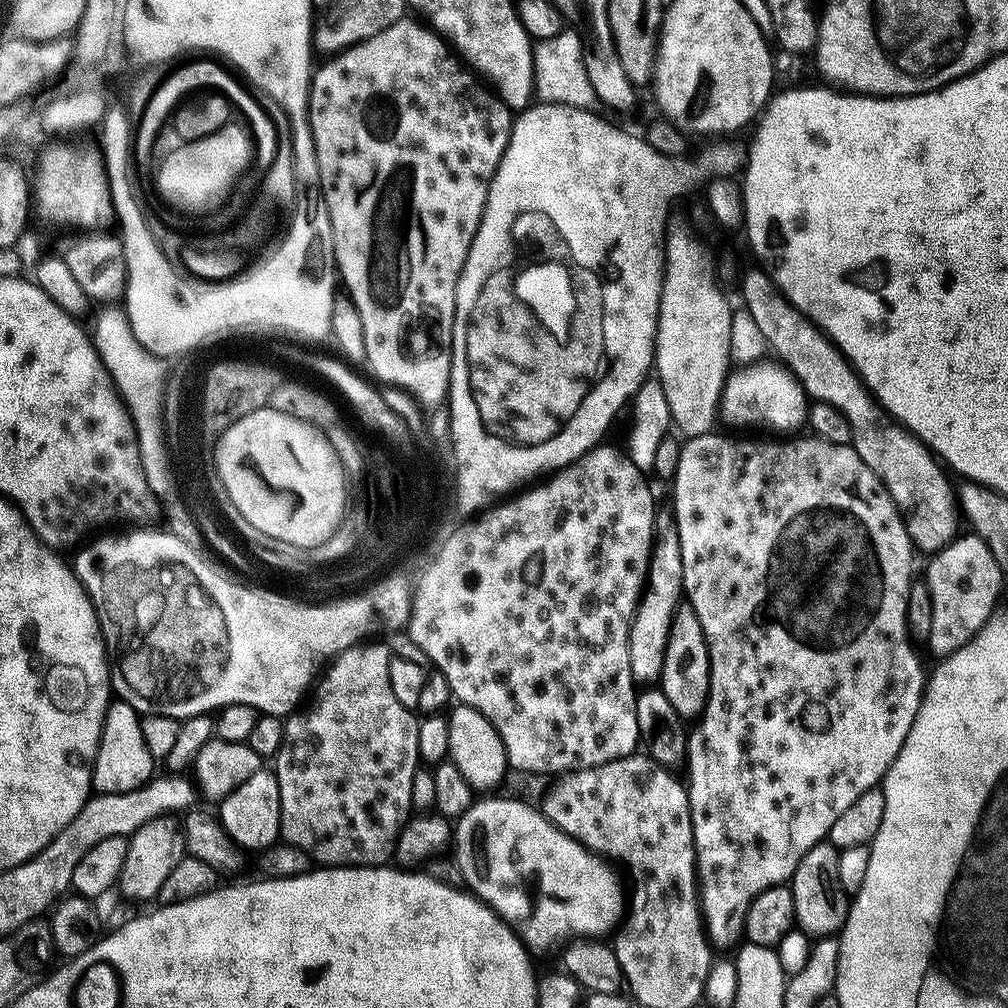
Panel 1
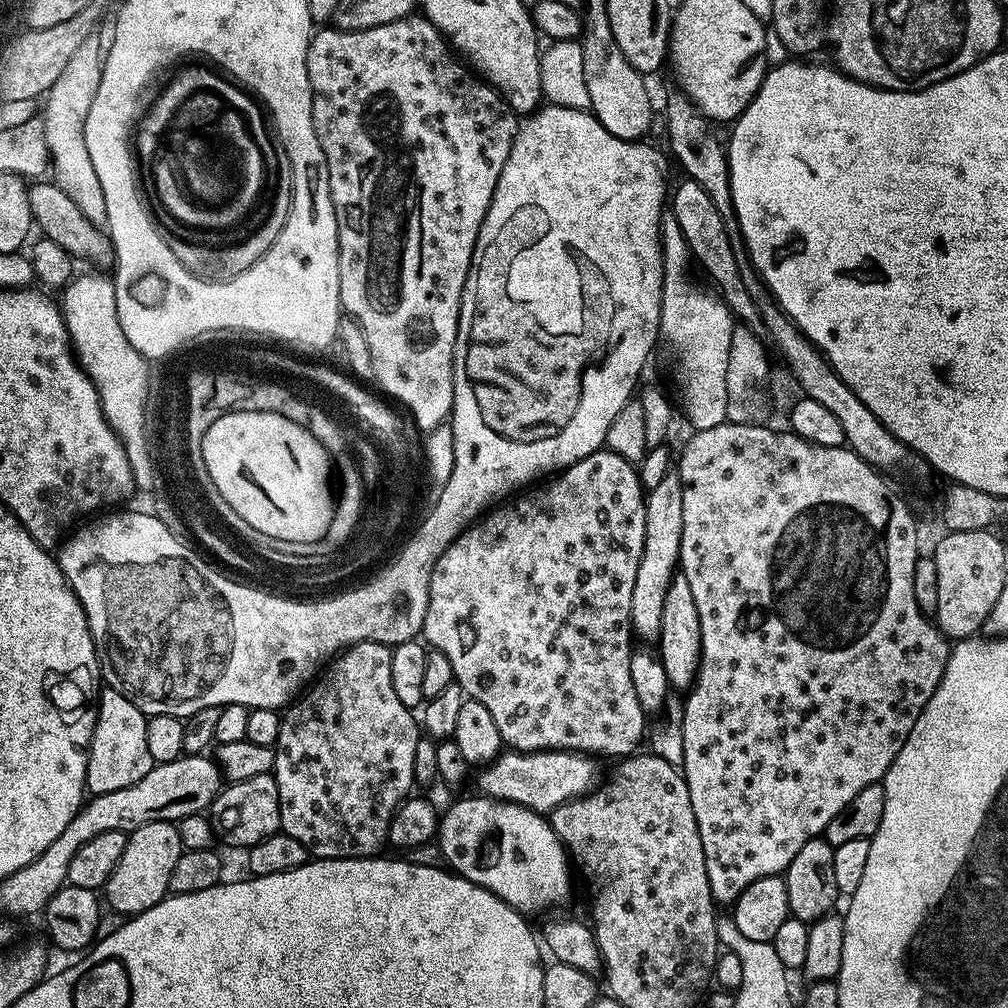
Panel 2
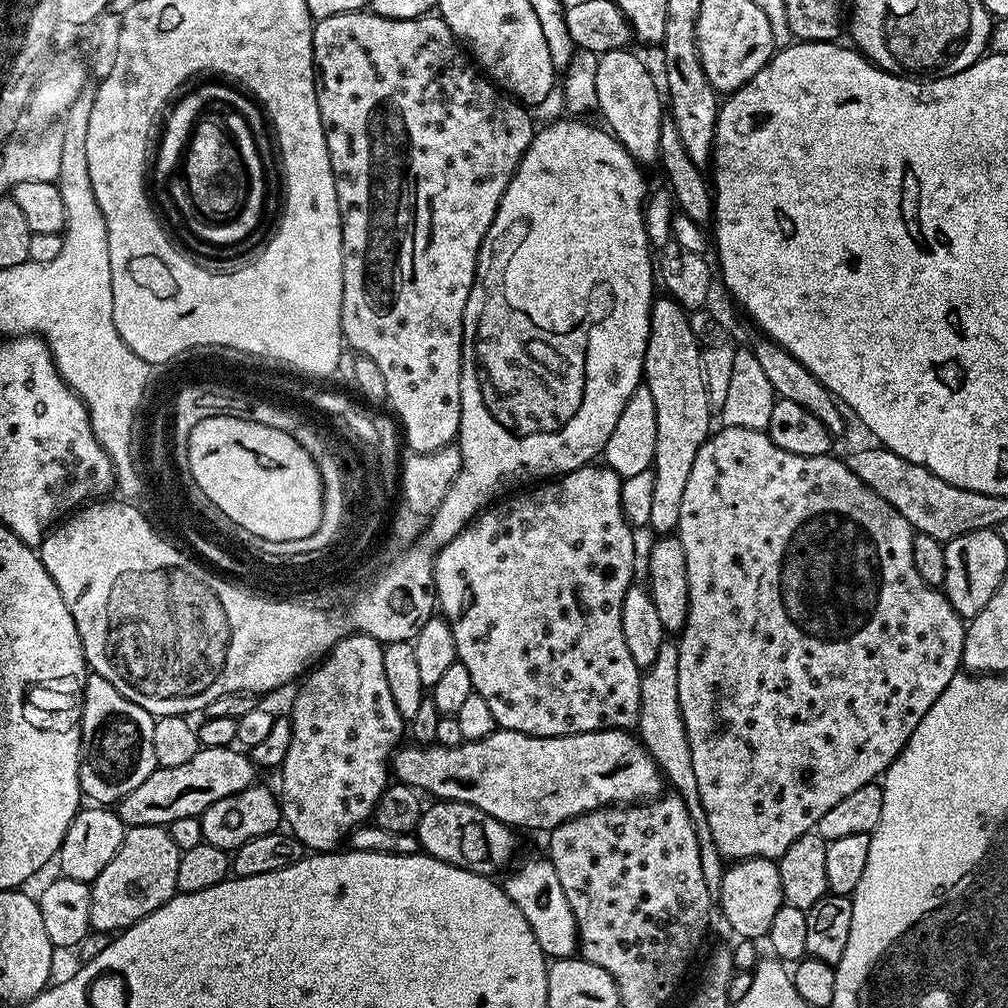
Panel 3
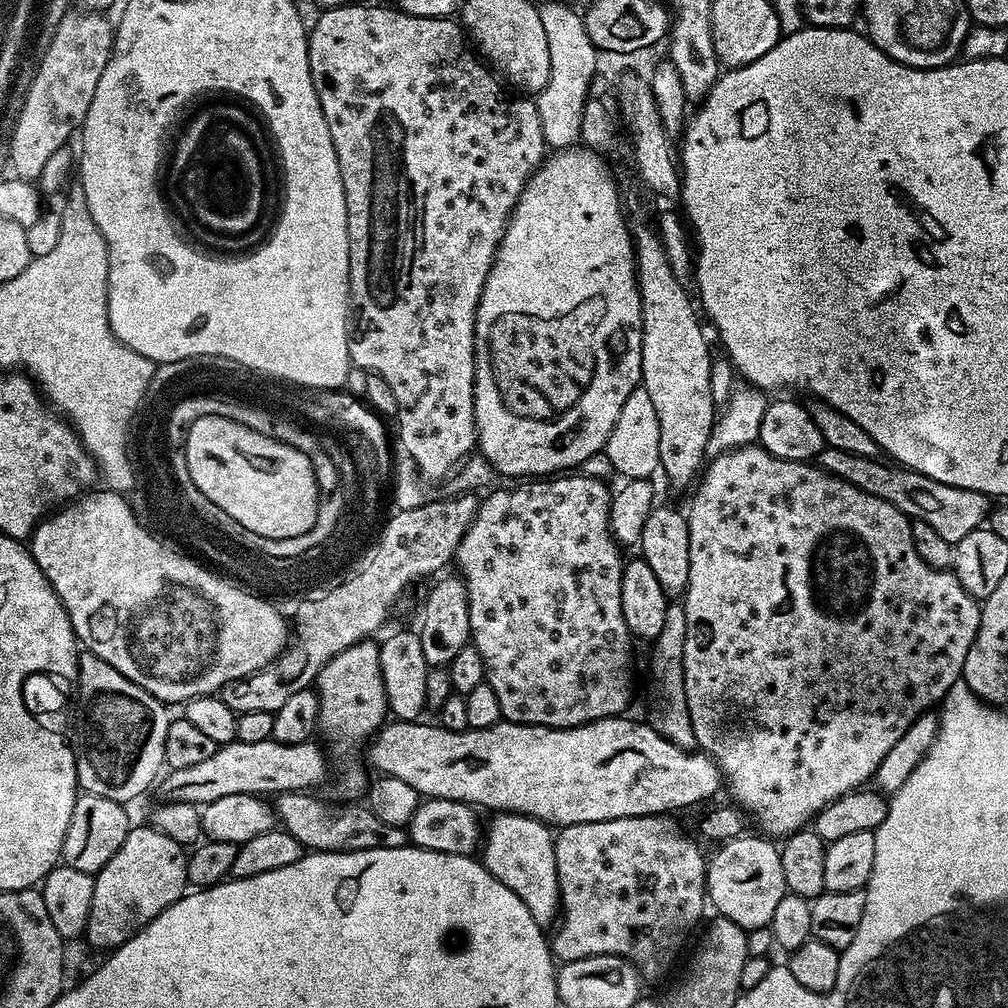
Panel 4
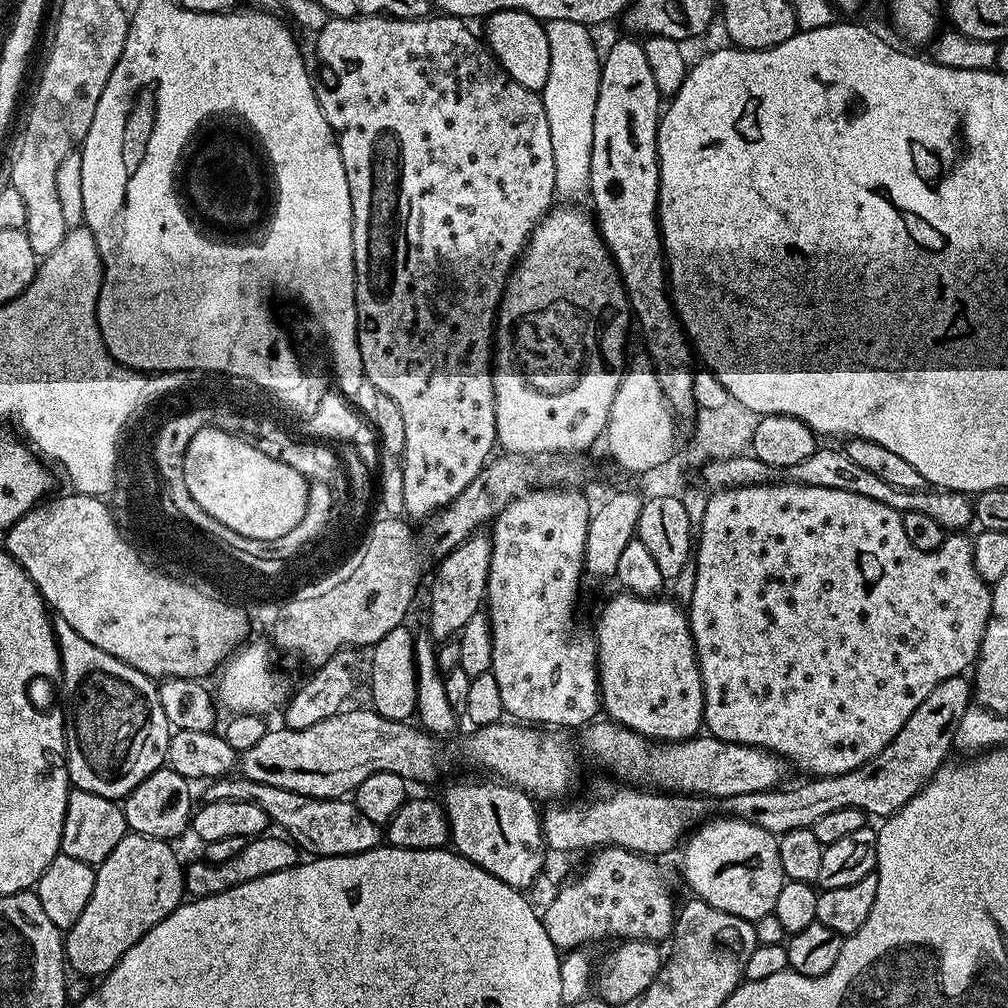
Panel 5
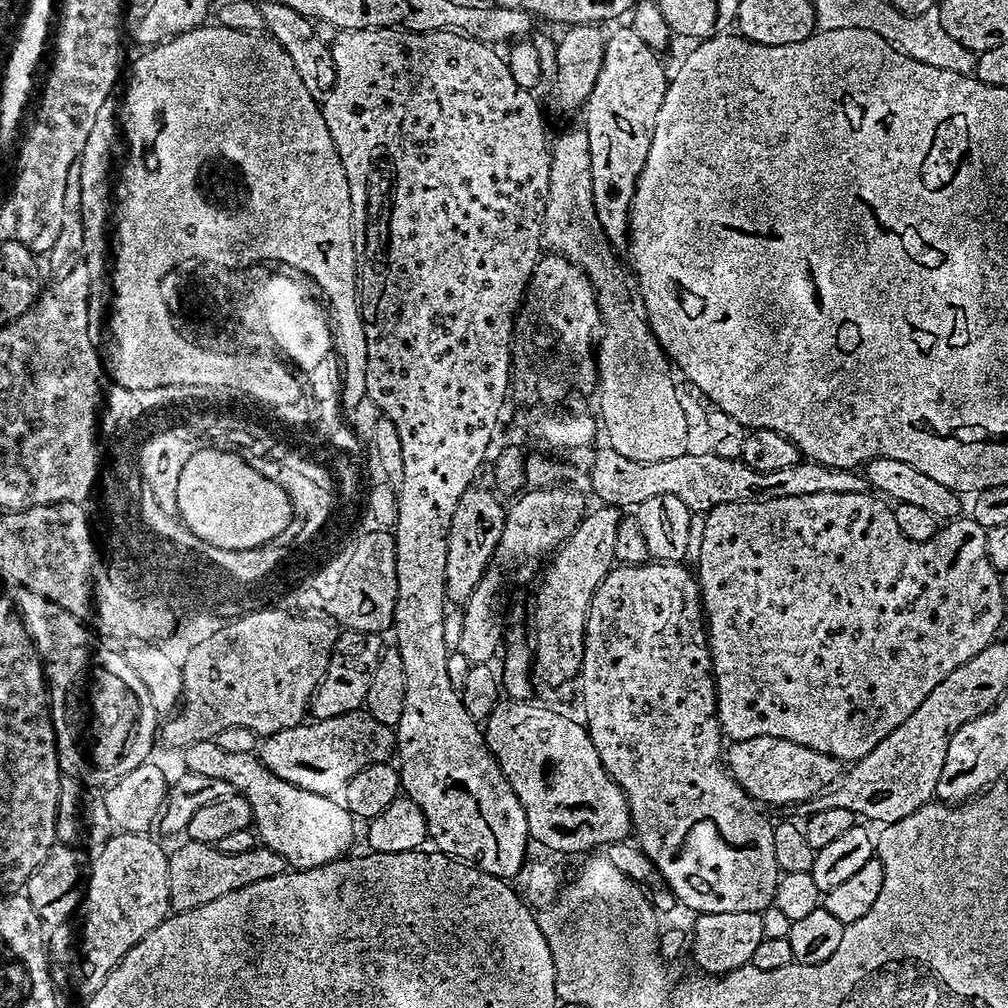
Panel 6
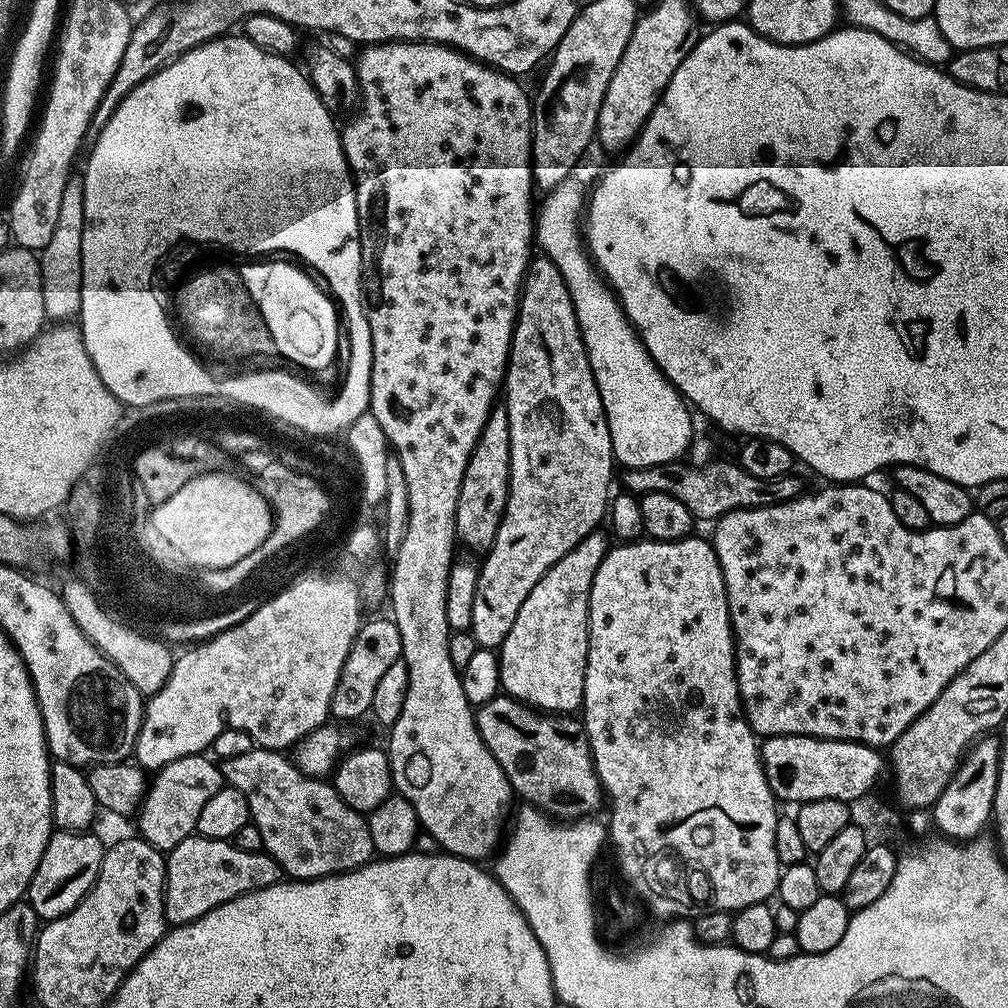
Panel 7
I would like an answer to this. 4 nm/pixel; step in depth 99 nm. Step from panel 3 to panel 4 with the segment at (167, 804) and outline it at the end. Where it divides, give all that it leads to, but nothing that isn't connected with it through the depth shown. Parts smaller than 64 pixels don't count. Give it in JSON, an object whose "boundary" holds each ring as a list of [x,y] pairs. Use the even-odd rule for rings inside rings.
{"boundary":[[[274,739],[262,742],[242,742],[233,740],[231,744],[217,747],[210,758],[198,762],[198,766],[174,768],[159,781],[158,789],[165,801],[186,802],[203,806],[226,794],[279,794],[282,792],[302,792],[312,787],[324,776],[324,756],[319,743],[279,744]]]}

